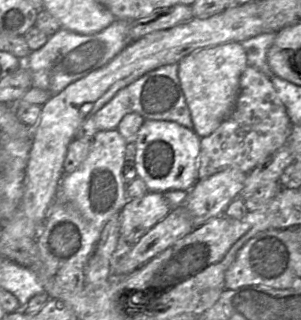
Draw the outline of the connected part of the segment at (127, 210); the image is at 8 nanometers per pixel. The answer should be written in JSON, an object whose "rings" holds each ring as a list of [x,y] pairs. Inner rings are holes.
{"rings":[[[149,190],[141,197],[128,199],[119,214],[118,254],[141,239],[170,210],[170,204],[160,192]]]}

